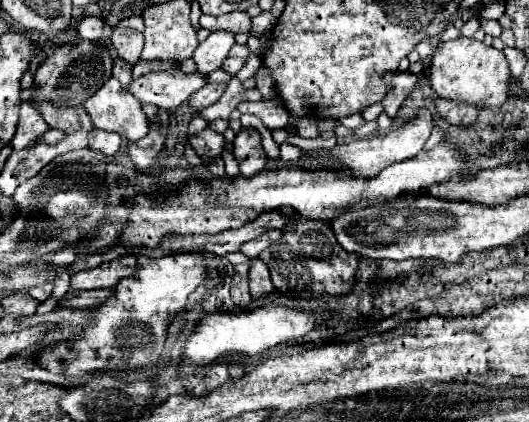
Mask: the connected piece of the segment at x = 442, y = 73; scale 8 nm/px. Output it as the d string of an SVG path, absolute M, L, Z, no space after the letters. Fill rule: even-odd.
M458 37L456 41L444 43L436 49L430 61L430 85L440 99L474 103L478 107L490 107L494 111L498 111L498 107L506 101L510 93L510 75L512 73L502 51L466 37Z

